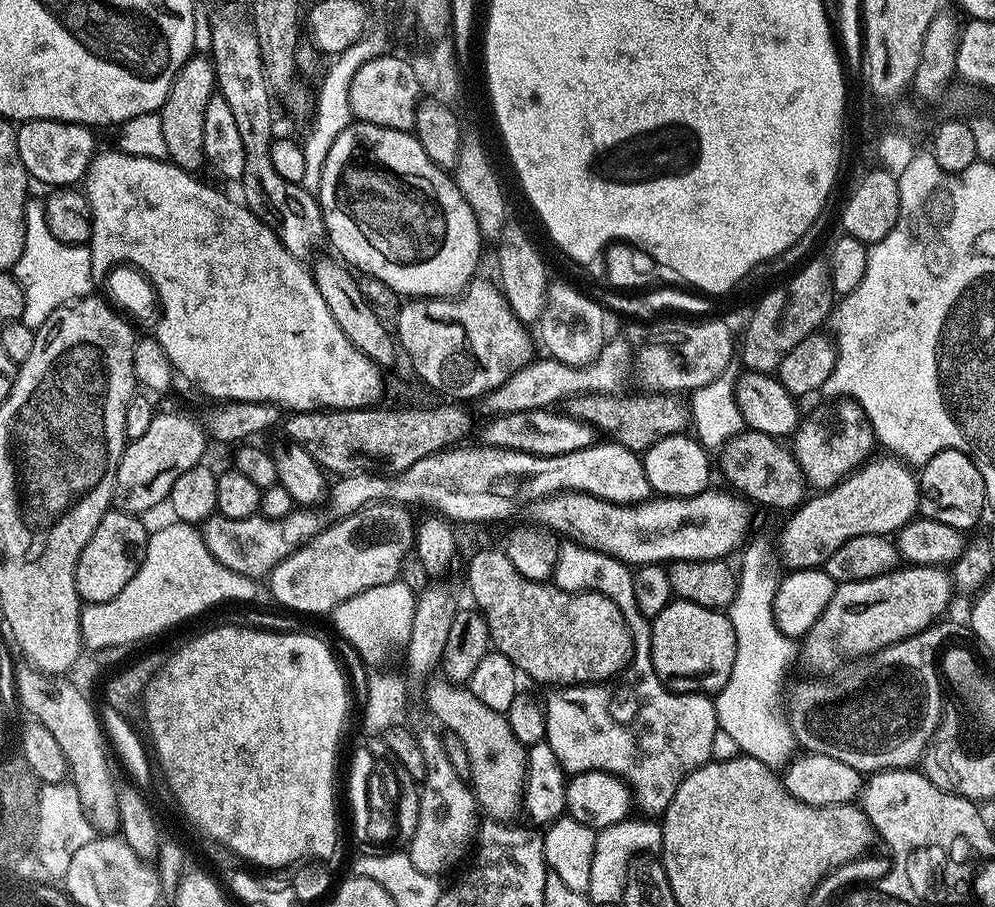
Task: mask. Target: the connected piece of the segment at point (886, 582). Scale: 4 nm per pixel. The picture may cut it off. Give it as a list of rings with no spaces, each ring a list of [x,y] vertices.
[[[934,564],[897,566],[878,578],[837,584],[834,598],[830,598],[826,610],[822,610],[822,618],[814,622],[803,641],[803,655],[805,652],[809,662],[820,667],[817,669],[832,670],[849,660],[902,642],[939,621],[952,600],[952,592],[951,571]]]

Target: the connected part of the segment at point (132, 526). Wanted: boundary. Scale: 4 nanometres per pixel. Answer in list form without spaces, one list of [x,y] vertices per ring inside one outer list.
[[[109,510],[102,518],[91,542],[80,555],[77,568],[78,588],[83,601],[89,604],[110,602],[110,598],[118,598],[118,594],[122,594],[122,590],[126,590],[130,580],[138,574],[148,550],[150,535],[149,529],[144,529],[140,520],[143,519],[139,515],[123,510]]]

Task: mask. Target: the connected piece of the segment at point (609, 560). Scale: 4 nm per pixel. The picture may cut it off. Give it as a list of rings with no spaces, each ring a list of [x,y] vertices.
[[[568,538],[561,543],[558,550],[558,560],[556,562],[556,575],[554,583],[557,588],[566,590],[567,592],[601,592],[603,596],[610,597],[618,606],[618,610],[622,610],[622,614],[628,623],[628,629],[632,635],[632,659],[625,667],[620,678],[613,678],[607,682],[599,684],[570,684],[567,686],[556,686],[551,689],[552,692],[548,696],[548,700],[543,701],[544,717],[546,718],[546,743],[550,746],[550,750],[554,750],[554,754],[558,754],[558,762],[564,767],[565,773],[575,774],[578,772],[612,772],[621,779],[627,780],[629,787],[634,791],[635,801],[638,803],[638,808],[644,814],[652,814],[648,812],[656,812],[662,814],[670,806],[670,802],[674,798],[674,794],[678,790],[678,786],[682,786],[682,782],[694,770],[698,770],[709,760],[713,759],[712,743],[718,737],[718,725],[716,723],[716,706],[711,695],[702,692],[671,692],[661,680],[656,676],[656,671],[652,665],[652,655],[650,654],[650,634],[652,633],[652,625],[649,617],[643,616],[640,612],[640,607],[636,601],[634,594],[634,578],[632,577],[633,569],[625,564],[618,557],[610,555],[610,553],[602,552],[597,548],[589,547],[583,542],[577,542],[575,539]]]

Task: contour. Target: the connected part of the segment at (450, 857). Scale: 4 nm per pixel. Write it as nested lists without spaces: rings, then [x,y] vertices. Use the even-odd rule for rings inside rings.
[[[419,727],[415,729],[415,734],[418,746],[422,746],[422,756],[426,758],[427,773],[420,788],[418,826],[411,840],[407,841],[406,853],[423,874],[439,877],[440,872],[454,867],[460,859],[463,861],[469,855],[476,839],[478,805],[469,781],[460,776],[450,762],[444,736],[432,728]]]

